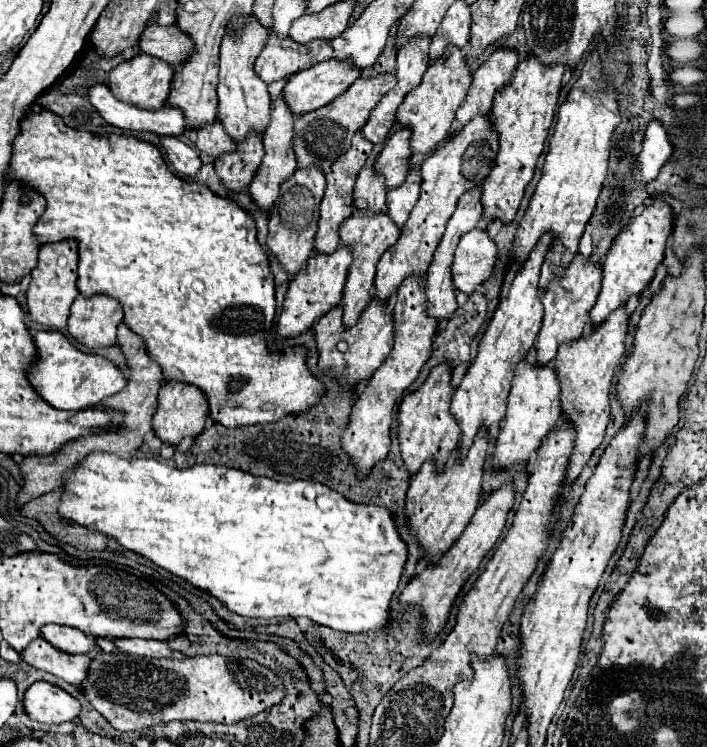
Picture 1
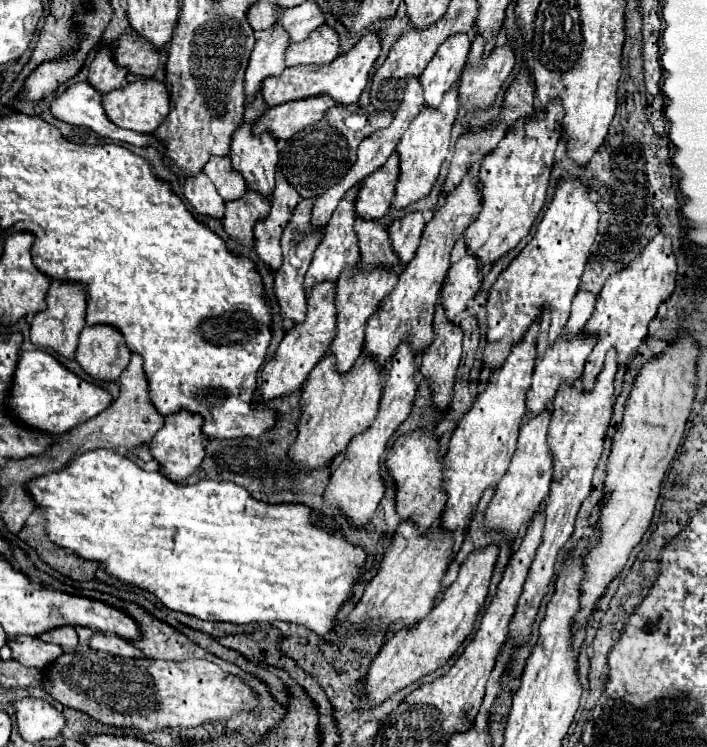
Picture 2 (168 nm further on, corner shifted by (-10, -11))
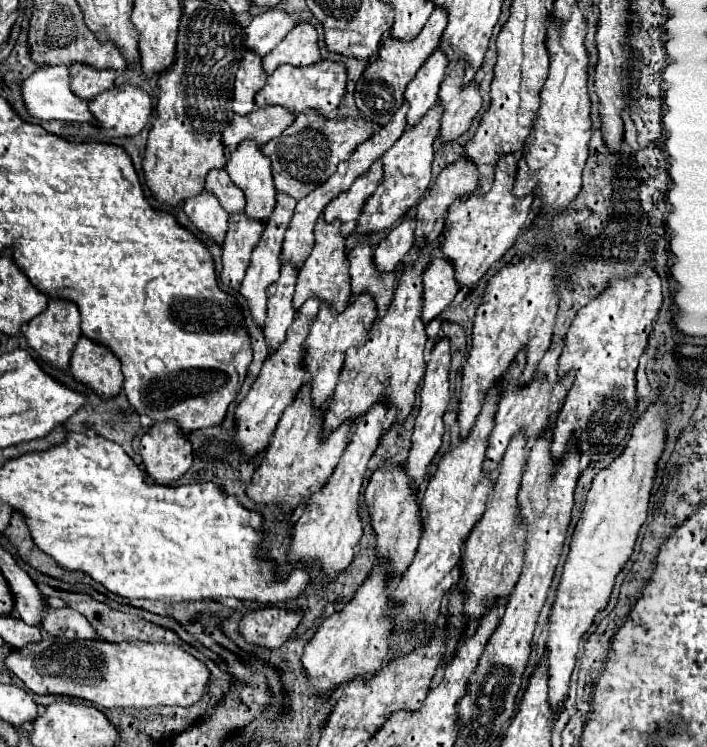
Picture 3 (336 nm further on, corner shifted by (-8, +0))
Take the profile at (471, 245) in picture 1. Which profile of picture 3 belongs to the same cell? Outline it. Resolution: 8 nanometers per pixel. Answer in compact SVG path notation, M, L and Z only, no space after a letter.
M438 255L432 259L432 265L424 273L424 307L422 321L428 323L440 315L460 291L458 281L454 281L454 265L446 257Z

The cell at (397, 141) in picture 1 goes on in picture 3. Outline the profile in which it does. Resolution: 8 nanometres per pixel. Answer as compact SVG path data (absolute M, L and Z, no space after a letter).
M378 159L366 173L362 173L362 177L358 177L352 187L348 191L342 191L338 197L334 197L334 201L330 201L330 205L326 205L324 209L324 219L326 221L356 221L366 205L366 201L370 199L370 195L378 189L378 185L382 183L382 175L384 175L384 165L382 159Z

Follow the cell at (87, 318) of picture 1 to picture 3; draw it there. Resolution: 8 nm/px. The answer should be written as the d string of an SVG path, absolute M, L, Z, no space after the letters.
M84 335L78 339L72 351L70 371L78 381L86 383L102 397L116 395L124 381L122 363L116 359L112 349L86 339Z

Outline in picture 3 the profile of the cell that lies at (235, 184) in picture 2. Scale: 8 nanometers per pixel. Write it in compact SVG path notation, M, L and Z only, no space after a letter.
M218 169L218 171L210 171L206 175L206 189L212 191L222 207L228 213L238 213L244 209L246 205L246 197L242 195L242 191L230 181L230 175L226 173L226 169Z

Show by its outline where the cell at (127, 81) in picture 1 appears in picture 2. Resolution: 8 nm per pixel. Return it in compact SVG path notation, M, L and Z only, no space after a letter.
M138 78L136 82L130 82L124 88L118 88L116 92L104 96L102 106L108 120L114 122L118 128L126 128L140 134L152 134L170 112L170 96L168 88L164 88L164 82L156 82L152 78Z

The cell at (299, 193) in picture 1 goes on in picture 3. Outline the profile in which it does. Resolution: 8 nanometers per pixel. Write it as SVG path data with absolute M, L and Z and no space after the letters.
M282 263L280 279L268 289L268 315L266 315L264 335L272 351L278 349L278 345L284 341L284 335L294 321L296 309L292 297L294 297L296 279L298 279L298 267Z

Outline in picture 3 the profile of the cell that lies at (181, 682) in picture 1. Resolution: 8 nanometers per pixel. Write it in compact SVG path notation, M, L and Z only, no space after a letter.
M44 631L42 641L14 649L6 667L38 695L68 695L104 709L112 707L190 707L210 687L210 669L180 645L66 641Z

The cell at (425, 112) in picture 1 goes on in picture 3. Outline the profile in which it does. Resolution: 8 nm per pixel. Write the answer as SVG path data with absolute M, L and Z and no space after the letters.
M434 105L418 125L404 131L404 135L386 151L382 157L384 161L384 181L372 193L370 201L366 201L366 207L362 215L358 217L356 233L374 233L388 229L394 225L410 207L414 207L424 193L428 191L430 179L432 179L432 161L434 161L434 141L438 139L438 129L442 121L442 105Z

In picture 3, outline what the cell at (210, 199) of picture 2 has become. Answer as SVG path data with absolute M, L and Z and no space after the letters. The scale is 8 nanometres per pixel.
M202 189L198 197L184 201L184 211L200 231L208 233L218 243L224 241L224 233L228 229L228 223L226 223L228 213L222 211L222 205L218 205L218 197Z

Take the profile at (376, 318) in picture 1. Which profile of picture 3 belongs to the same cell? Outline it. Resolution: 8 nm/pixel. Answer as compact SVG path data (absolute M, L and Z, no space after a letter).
M304 383L294 403L282 413L270 445L260 461L260 467L256 469L252 483L246 489L246 493L256 503L282 503L282 511L292 511L306 497L322 489L322 485L328 481L330 473L338 465L354 425L354 421L348 419L338 429L324 435L324 415L326 409L316 409L312 403L310 383Z

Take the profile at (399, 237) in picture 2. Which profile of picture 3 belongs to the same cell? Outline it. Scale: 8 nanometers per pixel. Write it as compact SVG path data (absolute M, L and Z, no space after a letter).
M414 217L404 219L396 225L374 249L374 263L380 271L394 271L404 255L414 247Z

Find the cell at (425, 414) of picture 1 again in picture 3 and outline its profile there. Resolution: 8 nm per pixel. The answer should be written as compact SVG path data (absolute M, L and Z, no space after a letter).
M390 461L382 463L370 477L370 483L366 487L366 501L372 517L372 527L378 535L378 557L390 559L394 565L394 573L402 575L414 559L422 533L422 517L418 517L418 499L414 497L414 493L410 493L410 477L406 477L406 465L392 465Z

